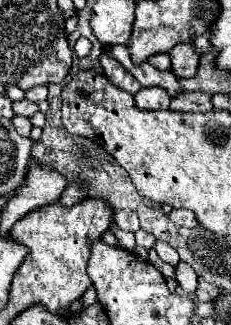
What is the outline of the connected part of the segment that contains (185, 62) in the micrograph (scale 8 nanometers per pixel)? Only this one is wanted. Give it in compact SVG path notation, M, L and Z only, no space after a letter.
M178 44L174 52L170 52L172 58L172 72L180 78L192 78L198 68L200 54L190 44Z

